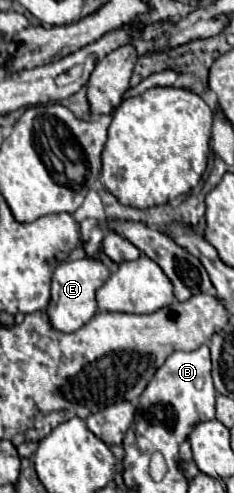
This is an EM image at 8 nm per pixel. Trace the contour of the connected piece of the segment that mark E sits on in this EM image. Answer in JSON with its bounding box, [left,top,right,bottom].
[43,258,109,332]

